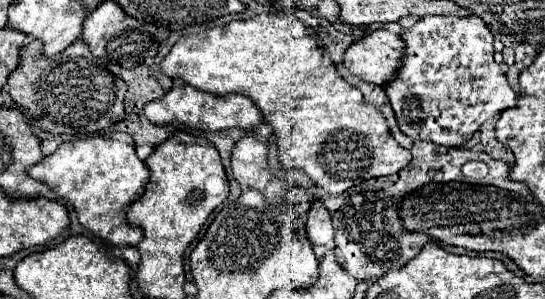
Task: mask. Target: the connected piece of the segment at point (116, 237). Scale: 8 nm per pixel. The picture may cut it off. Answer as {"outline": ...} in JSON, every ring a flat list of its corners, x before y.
{"outline":[[111,132,111,134,91,136,91,138,83,138,83,140,67,140,53,154,45,156,41,162,31,166,29,176,39,182,49,184,59,200,71,202,81,226,91,230,95,236,99,236,111,244,119,244,119,246,137,246,137,242,141,240,143,230,137,226,131,226,127,222,125,214,127,214,127,208,143,194,145,184,149,182,149,168,145,162,141,162,137,158,135,142,125,132]]}

